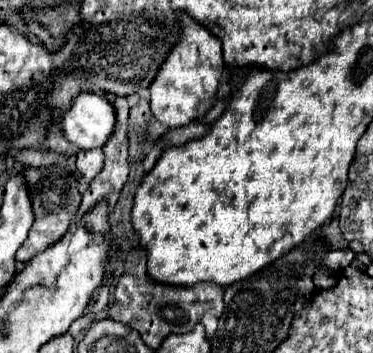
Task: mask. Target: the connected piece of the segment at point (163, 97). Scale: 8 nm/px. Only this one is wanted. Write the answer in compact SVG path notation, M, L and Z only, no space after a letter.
M182 16L180 20L184 24L184 40L176 44L176 48L164 62L164 68L160 68L160 76L156 76L150 88L152 114L168 128L186 126L206 116L206 112L216 102L218 84L224 72L222 40L208 32L208 28L204 28L202 24L196 24L196 20L192 20L190 16Z

